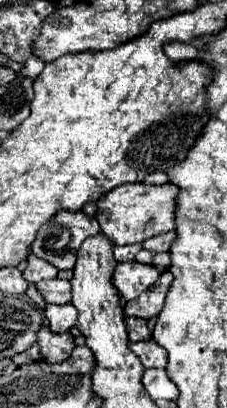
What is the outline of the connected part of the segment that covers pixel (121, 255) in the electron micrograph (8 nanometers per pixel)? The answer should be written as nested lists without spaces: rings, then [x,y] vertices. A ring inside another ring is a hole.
[[[126,245],[126,247],[114,247],[114,259],[116,261],[132,261],[134,255],[142,249],[142,245]]]

